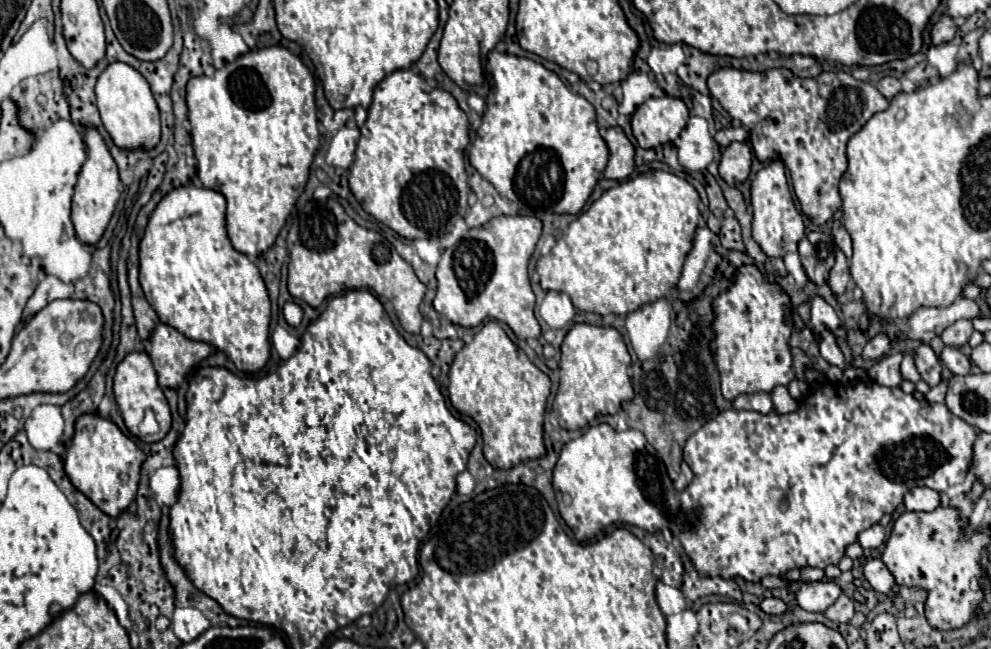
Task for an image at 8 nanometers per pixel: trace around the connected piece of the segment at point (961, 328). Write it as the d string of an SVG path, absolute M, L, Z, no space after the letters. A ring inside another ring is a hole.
M958 320L958 322L954 322L952 326L948 326L942 334L940 334L940 338L942 338L942 342L946 344L946 346L962 346L962 344L966 344L968 342L968 338L970 338L970 334L974 332L974 328L972 328L972 320Z

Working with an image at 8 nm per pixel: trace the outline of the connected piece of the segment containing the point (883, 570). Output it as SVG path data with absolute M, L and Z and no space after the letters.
M874 558L874 560L868 560L864 564L864 578L868 580L868 584L872 586L872 590L876 592L890 592L890 588L894 586L894 580L892 580L892 574L888 572L888 568L884 566L882 560Z

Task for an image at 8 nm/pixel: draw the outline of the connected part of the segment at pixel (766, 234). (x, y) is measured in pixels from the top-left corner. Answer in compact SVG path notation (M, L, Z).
M774 160L768 166L764 166L754 176L750 192L752 192L750 206L752 206L752 214L754 214L754 218L752 218L754 240L760 244L760 248L768 256L778 258L778 256L786 256L788 252L794 252L798 248L798 242L804 238L804 222L802 222L800 212L796 210L796 206L792 202L782 162Z

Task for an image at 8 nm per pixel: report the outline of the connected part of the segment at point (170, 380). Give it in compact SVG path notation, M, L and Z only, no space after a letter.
M158 324L152 330L150 358L162 388L176 388L186 372L208 354L210 346L206 342L190 340L168 324Z

